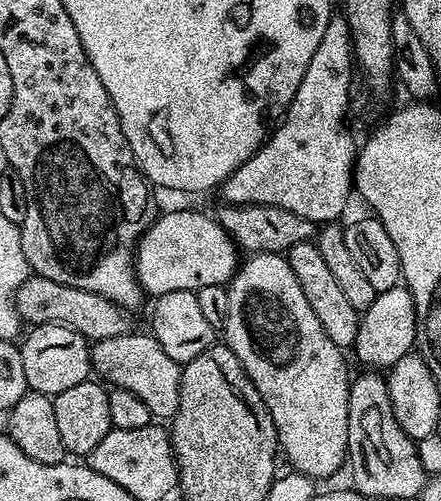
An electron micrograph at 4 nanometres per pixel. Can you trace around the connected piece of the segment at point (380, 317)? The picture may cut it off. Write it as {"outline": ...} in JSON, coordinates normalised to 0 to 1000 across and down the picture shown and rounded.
{"outline":[[[912,565],[857,585],[853,597],[844,597],[844,613],[834,613],[834,621],[819,627],[812,667],[798,691],[798,705],[812,711],[821,733],[837,733],[848,741],[882,739],[887,729],[896,729],[941,695],[952,655],[952,625],[939,617],[946,617],[943,605],[927,577]]]}

